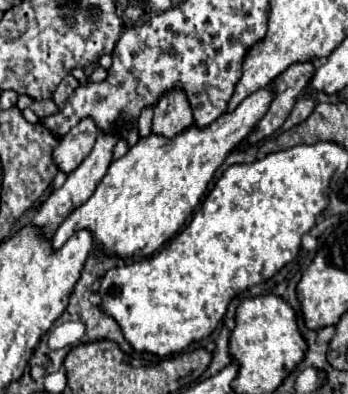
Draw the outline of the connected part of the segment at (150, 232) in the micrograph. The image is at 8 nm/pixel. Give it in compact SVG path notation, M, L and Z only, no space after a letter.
M260 89L248 95L232 113L224 113L204 129L192 125L174 139L164 139L154 133L140 139L124 157L110 163L108 173L92 197L64 219L52 237L52 249L58 251L68 237L86 229L92 233L102 255L130 259L156 253L184 225L186 217L200 203L214 171L230 151L246 141L248 133L268 111L270 101L272 89Z

